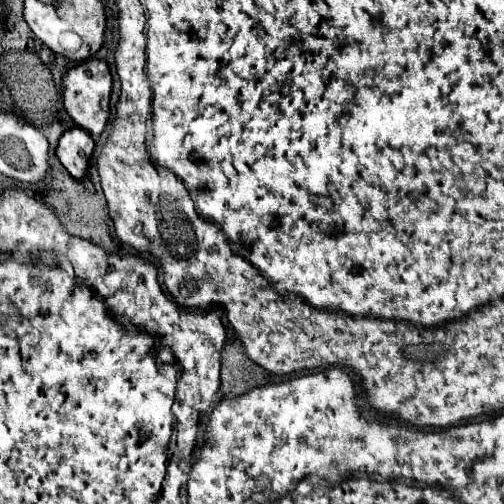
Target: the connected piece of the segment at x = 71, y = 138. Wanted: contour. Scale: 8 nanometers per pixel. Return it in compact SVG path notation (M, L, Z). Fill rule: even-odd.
M72 128L66 130L56 146L58 160L64 164L64 168L74 176L74 178L84 178L86 168L88 168L88 158L94 152L94 140L90 132L84 128Z

